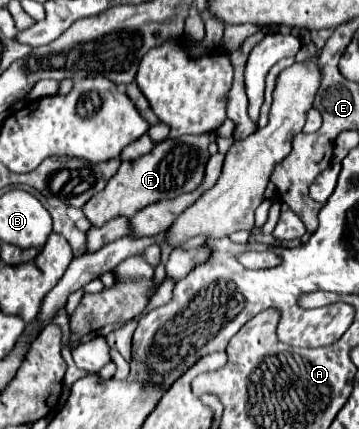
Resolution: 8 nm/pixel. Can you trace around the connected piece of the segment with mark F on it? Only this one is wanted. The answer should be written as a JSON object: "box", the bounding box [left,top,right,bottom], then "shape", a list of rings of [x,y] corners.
{"box":[82,135,210,227],"shape":[[[182,135],[178,139],[164,139],[154,149],[134,161],[122,161],[118,173],[108,181],[106,189],[94,195],[82,209],[94,227],[102,227],[114,217],[130,217],[146,205],[174,199],[182,193],[192,193],[204,179],[204,169],[210,159],[210,135]]]}

